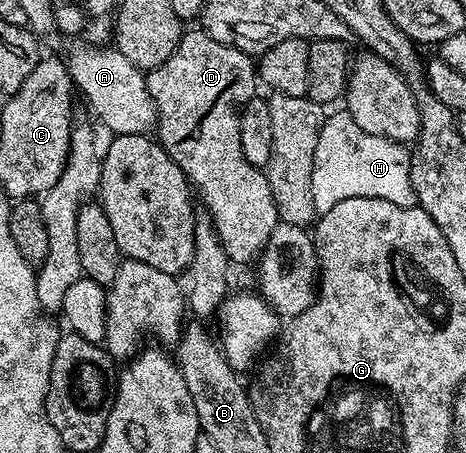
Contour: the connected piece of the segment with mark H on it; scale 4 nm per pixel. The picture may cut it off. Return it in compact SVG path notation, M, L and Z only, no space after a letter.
M346 110L324 119L314 153L313 202L316 213L323 213L345 199L369 196L389 200L398 206L414 206L411 183L411 155L408 147L385 137L361 130Z

